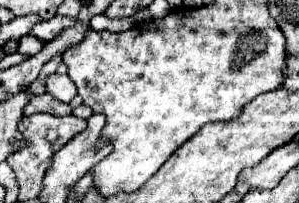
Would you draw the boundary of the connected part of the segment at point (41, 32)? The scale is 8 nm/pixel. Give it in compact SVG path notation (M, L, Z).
M54 16L52 20L40 20L32 30L30 30L30 36L38 38L38 40L52 40L54 36L58 36L62 30L70 28L74 24L72 18L60 18L60 16Z

